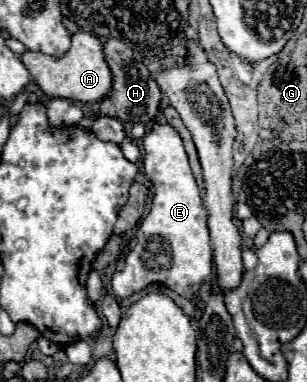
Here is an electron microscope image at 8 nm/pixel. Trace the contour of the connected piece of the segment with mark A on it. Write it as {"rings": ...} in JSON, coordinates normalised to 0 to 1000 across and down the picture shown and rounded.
{"rings":[[[248,84],[235,94],[228,131],[202,152],[150,147],[137,136],[78,136],[65,157],[98,183],[117,220],[163,257],[195,251],[195,257],[261,262],[261,267],[326,267],[365,236],[365,194],[339,152],[332,110],[306,89],[287,89],[287,84]]]}

